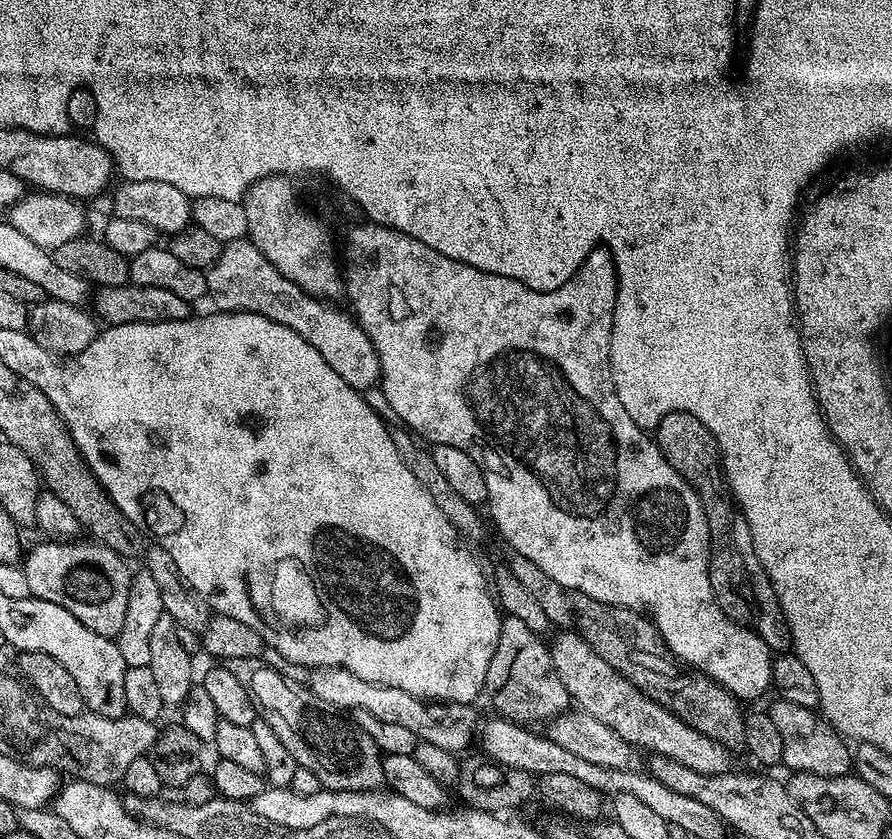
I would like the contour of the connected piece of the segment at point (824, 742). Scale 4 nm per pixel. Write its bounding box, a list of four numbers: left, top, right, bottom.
[767,698,853,776]

